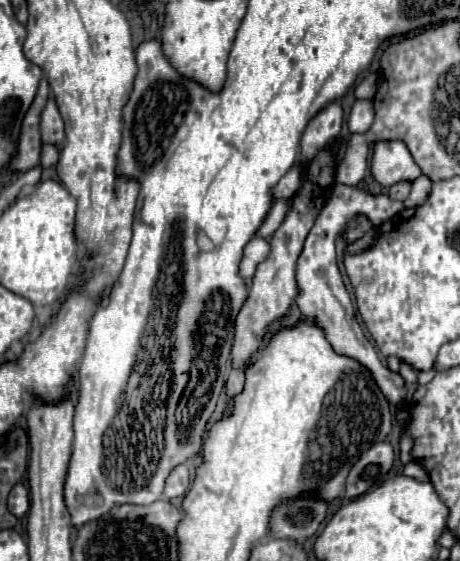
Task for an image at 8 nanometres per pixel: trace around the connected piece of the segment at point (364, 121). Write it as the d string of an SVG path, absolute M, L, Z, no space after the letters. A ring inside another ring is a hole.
M356 100L350 110L348 128L350 130L368 130L372 126L372 122L374 122L372 100Z

